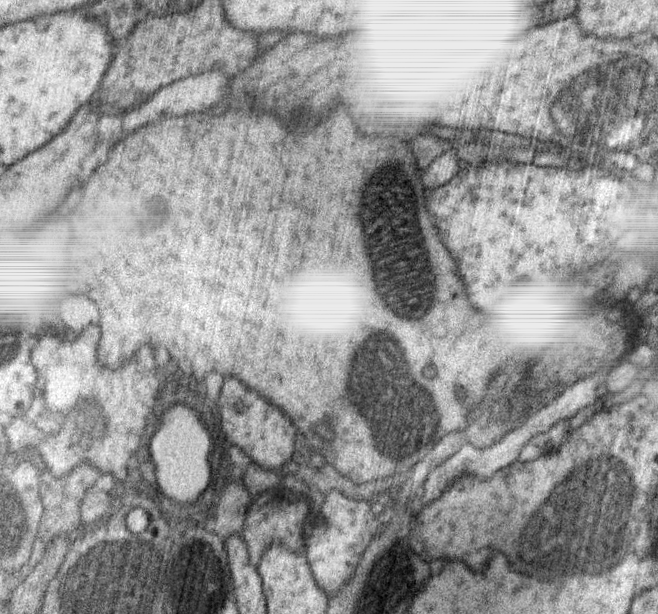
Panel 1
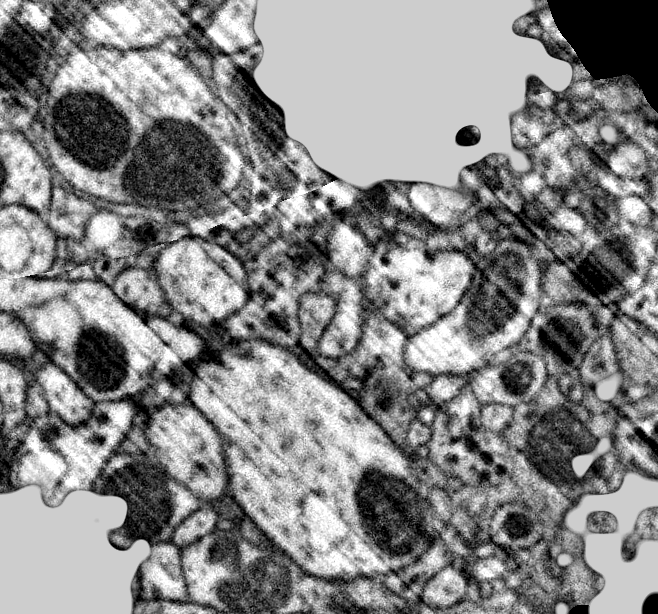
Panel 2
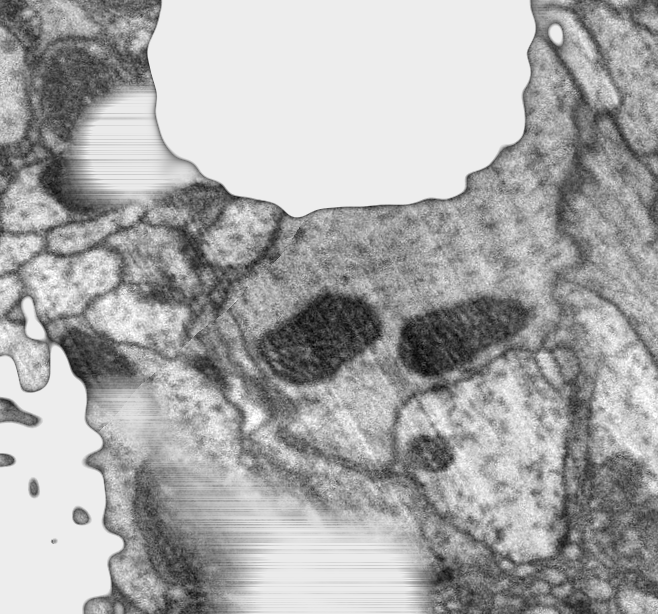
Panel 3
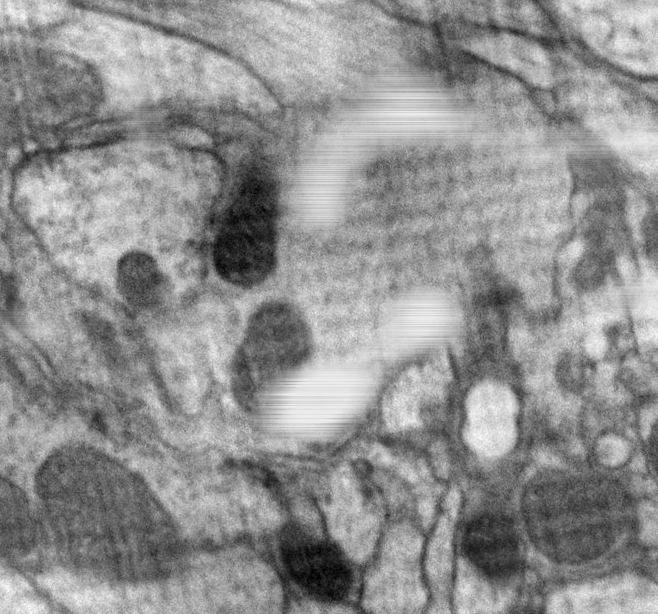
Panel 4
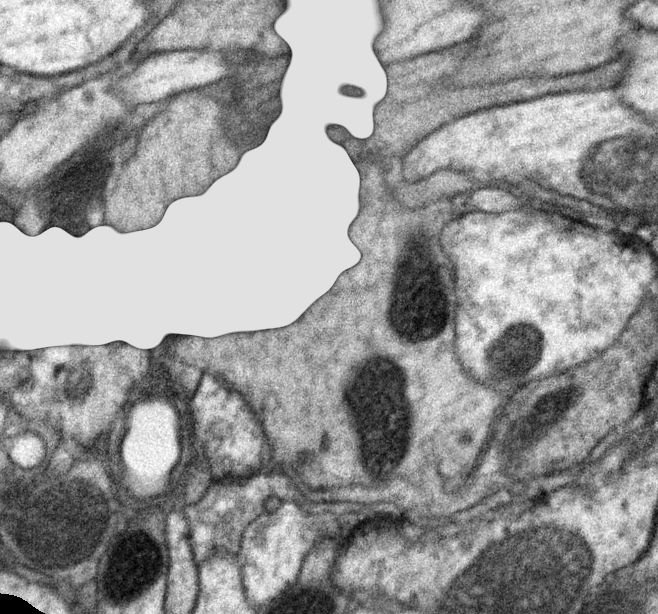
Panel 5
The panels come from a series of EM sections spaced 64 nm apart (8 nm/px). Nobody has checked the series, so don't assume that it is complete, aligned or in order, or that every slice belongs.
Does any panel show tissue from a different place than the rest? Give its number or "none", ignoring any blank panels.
2

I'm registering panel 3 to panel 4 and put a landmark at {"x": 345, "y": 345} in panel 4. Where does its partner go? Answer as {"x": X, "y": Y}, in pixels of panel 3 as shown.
{"x": 319, "y": 263}

